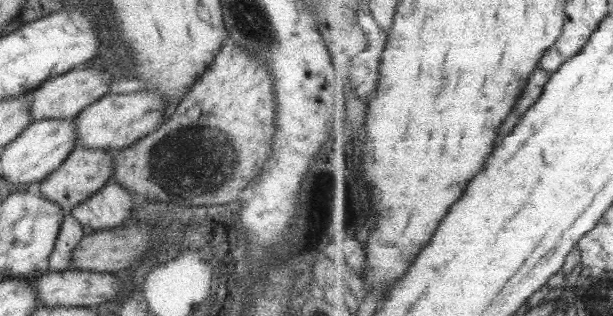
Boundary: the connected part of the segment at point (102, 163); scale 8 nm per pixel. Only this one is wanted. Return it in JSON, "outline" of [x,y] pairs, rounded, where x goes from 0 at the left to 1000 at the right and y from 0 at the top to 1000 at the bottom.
{"outline":[[[122,465],[83,551],[64,573],[64,614],[113,680],[119,655],[158,608],[175,566],[183,570],[183,484],[166,472]]]}

